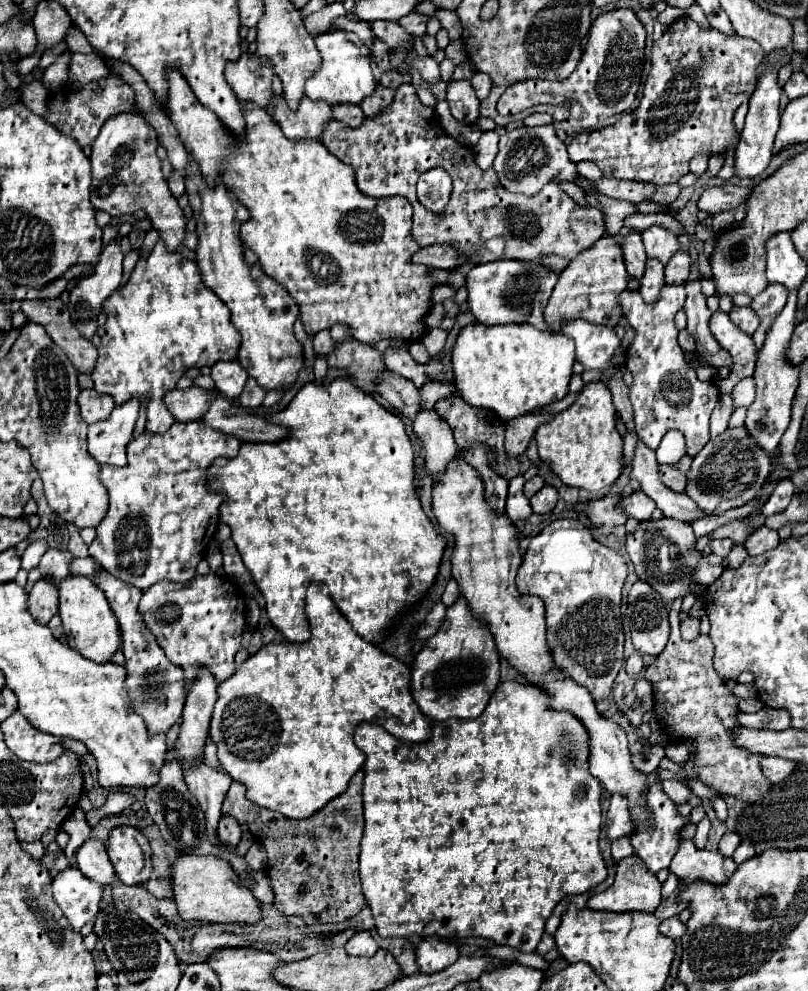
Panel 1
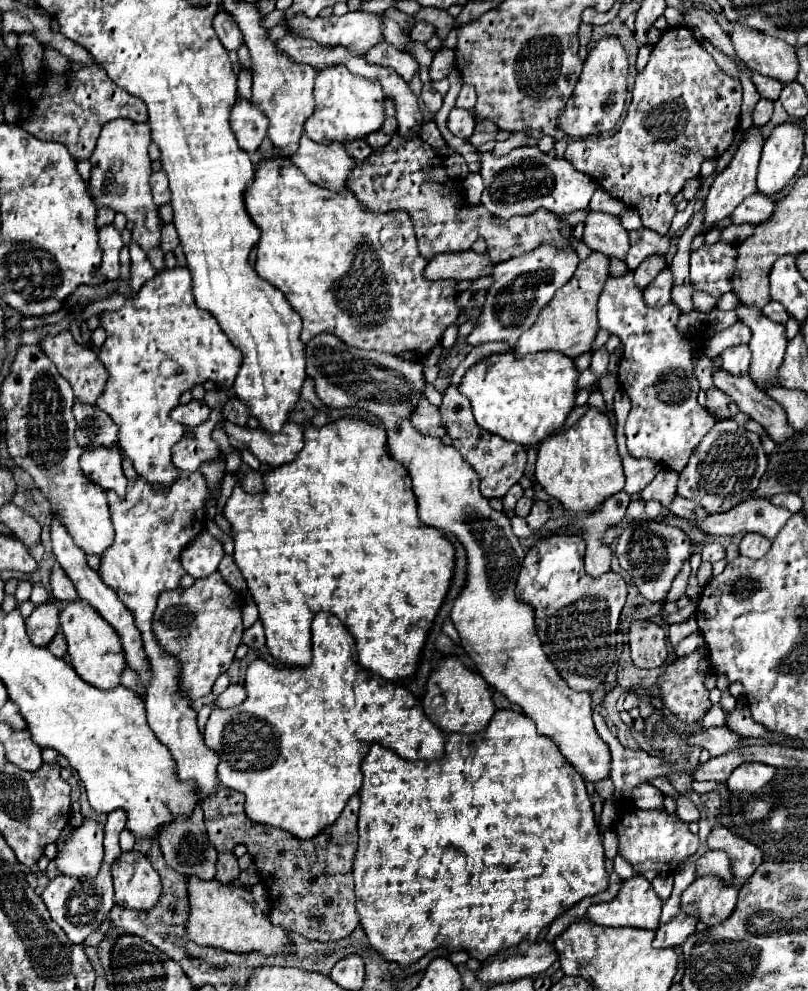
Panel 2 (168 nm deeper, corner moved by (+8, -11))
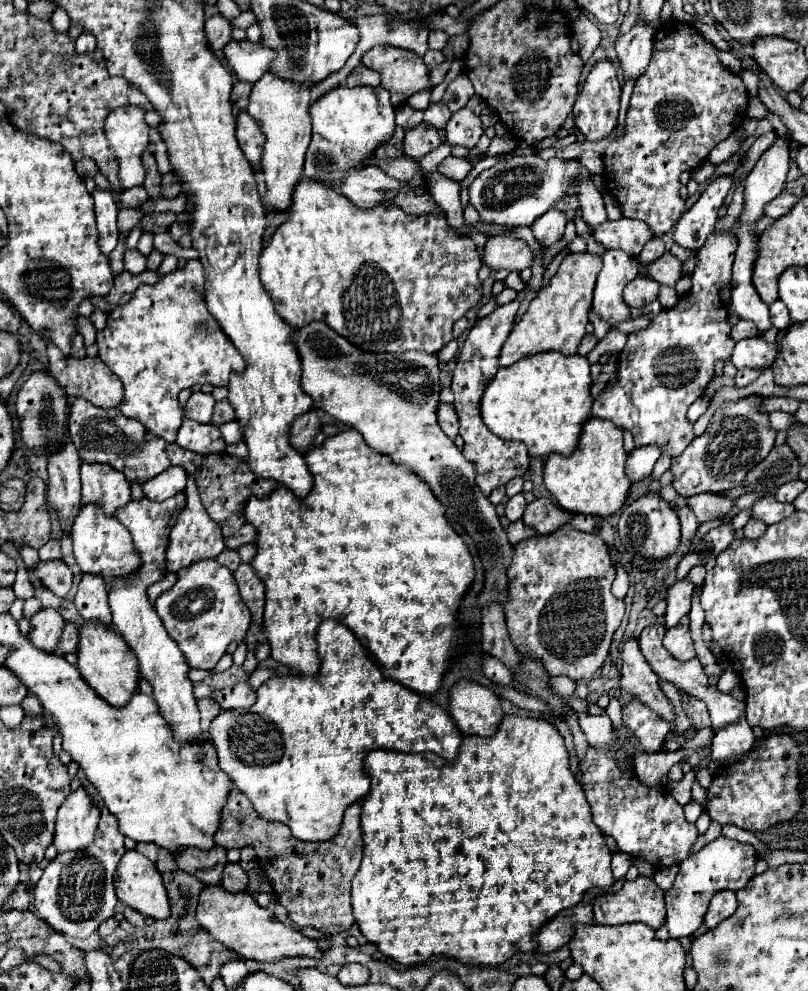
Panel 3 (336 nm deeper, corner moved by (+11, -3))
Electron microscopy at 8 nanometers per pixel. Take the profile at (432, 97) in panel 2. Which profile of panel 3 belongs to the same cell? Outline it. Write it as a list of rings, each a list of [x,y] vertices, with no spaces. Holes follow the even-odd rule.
[[[444,102],[430,104],[424,110],[424,124],[430,128],[436,128],[436,130],[442,130],[442,128],[446,128],[450,116],[452,116],[452,112],[448,110],[448,106],[444,106]]]

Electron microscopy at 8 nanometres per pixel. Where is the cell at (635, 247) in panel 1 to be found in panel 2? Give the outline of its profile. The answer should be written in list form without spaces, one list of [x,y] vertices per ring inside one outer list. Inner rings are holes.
[[[591,212],[585,220],[585,234],[583,242],[605,256],[615,256],[619,260],[625,260],[629,252],[629,232],[623,228],[621,220],[611,214],[603,212]]]

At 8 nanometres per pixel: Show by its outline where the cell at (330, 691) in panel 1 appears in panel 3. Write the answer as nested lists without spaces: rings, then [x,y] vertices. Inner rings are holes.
[[[324,620],[318,628],[316,642],[318,642],[318,654],[322,658],[322,668],[318,674],[314,674],[314,676],[304,676],[304,674],[300,674],[300,676],[274,676],[258,688],[258,700],[252,708],[248,708],[248,710],[222,710],[212,720],[212,726],[210,726],[210,738],[218,750],[220,768],[232,778],[234,786],[250,798],[250,802],[252,802],[254,810],[260,814],[260,818],[264,818],[268,822],[286,824],[292,830],[292,834],[304,842],[324,842],[324,840],[334,838],[340,830],[344,810],[350,804],[360,802],[370,792],[370,776],[364,770],[364,758],[368,752],[372,752],[372,750],[434,752],[444,760],[454,760],[458,756],[458,750],[462,744],[462,732],[454,724],[454,720],[440,706],[436,706],[432,700],[428,700],[426,696],[416,694],[416,692],[400,686],[396,680],[386,676],[383,668],[372,658],[372,654],[368,654],[368,650],[360,644],[360,640],[352,634],[352,630],[344,628],[344,624],[340,624],[340,622],[336,624],[336,620]]]

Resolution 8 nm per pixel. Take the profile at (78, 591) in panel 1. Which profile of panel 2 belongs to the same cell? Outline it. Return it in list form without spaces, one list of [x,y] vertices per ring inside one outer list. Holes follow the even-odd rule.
[[[85,600],[67,602],[59,614],[61,632],[67,640],[67,654],[75,672],[89,684],[99,688],[115,688],[119,686],[119,676],[125,668],[125,656],[121,650],[121,642],[117,632],[101,618],[101,614],[91,608]]]

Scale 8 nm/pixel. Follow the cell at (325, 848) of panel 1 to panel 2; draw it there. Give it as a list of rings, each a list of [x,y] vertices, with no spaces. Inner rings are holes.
[[[219,786],[219,790],[201,804],[205,812],[205,828],[209,842],[217,852],[233,852],[238,844],[245,844],[259,868],[261,880],[271,894],[273,926],[297,932],[309,940],[331,942],[349,936],[359,924],[353,896],[353,856],[357,850],[357,812],[359,796],[351,796],[341,816],[317,836],[299,840],[279,828],[255,824],[245,816],[243,794]]]

